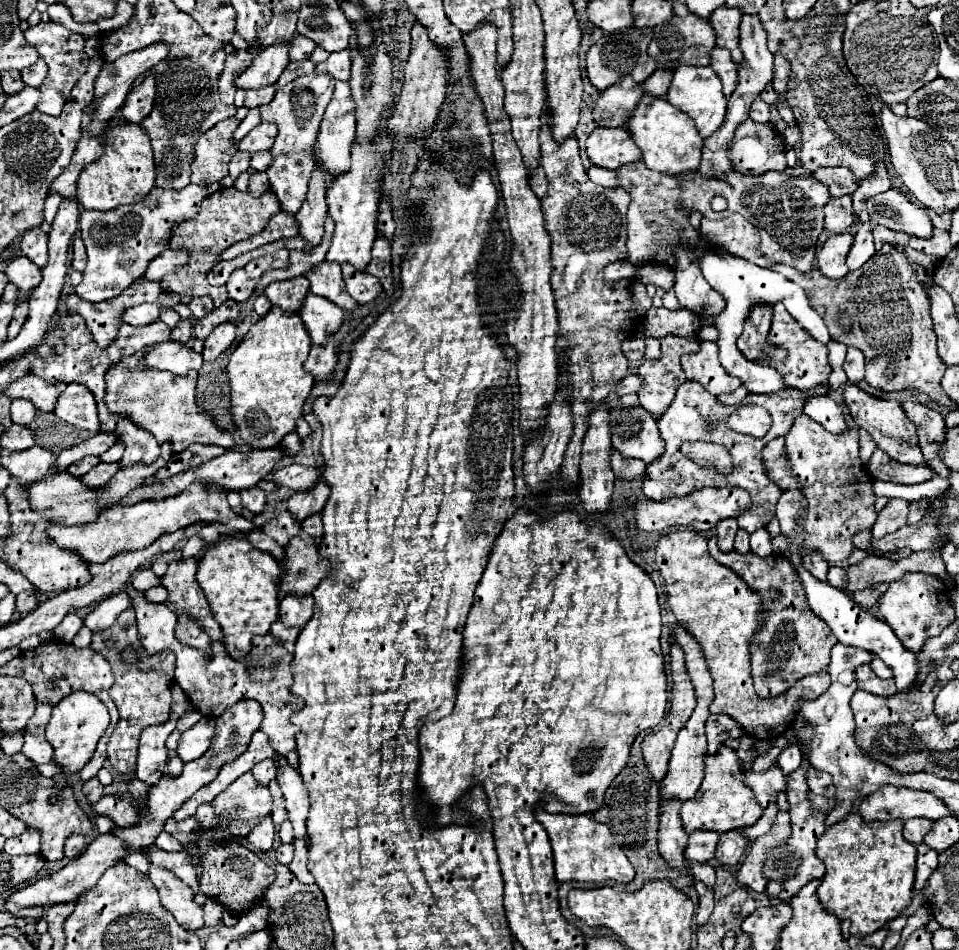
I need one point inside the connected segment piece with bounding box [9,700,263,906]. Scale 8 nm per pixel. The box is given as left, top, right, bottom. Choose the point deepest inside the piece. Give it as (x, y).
(235, 727)

